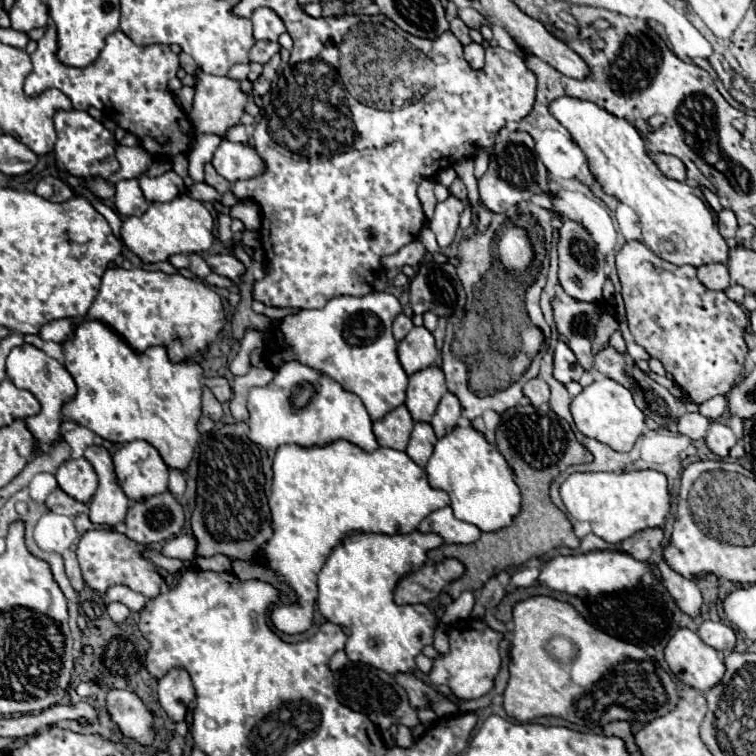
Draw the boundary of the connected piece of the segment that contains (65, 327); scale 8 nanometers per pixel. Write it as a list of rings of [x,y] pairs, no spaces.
[[[61,318],[61,320],[51,320],[47,322],[41,330],[39,330],[39,338],[43,340],[53,340],[53,342],[63,342],[73,334],[75,322],[69,318]]]

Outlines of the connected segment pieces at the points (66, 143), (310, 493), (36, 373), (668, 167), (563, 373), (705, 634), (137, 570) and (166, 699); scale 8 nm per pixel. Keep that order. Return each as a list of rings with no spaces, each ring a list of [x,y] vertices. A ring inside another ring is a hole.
[[[59,110],[53,118],[55,122],[55,132],[57,132],[57,142],[55,142],[55,156],[57,156],[57,166],[67,170],[69,174],[77,178],[109,178],[117,168],[115,160],[115,138],[113,134],[97,122],[93,116],[89,116],[83,110]]]
[[[335,440],[335,442],[329,442],[325,446],[295,446],[295,444],[287,444],[287,446],[279,446],[277,450],[277,456],[273,460],[273,490],[271,490],[271,498],[269,498],[269,506],[271,506],[271,514],[273,514],[273,538],[267,542],[265,550],[263,550],[263,562],[269,564],[279,576],[281,580],[285,580],[287,584],[293,586],[293,590],[297,592],[299,596],[299,604],[283,604],[283,606],[277,606],[273,612],[271,612],[271,620],[275,624],[275,628],[279,632],[285,632],[285,634],[299,634],[299,632],[305,632],[311,622],[313,622],[313,606],[315,606],[315,600],[317,600],[317,574],[321,570],[321,566],[325,564],[327,556],[331,554],[331,550],[341,542],[341,538],[349,532],[381,532],[381,534],[407,534],[407,532],[413,532],[417,530],[419,522],[439,510],[439,508],[445,508],[449,506],[449,496],[447,492],[443,490],[435,490],[429,486],[427,482],[427,474],[421,466],[417,466],[415,462],[411,462],[411,458],[407,458],[405,452],[399,452],[399,450],[393,450],[393,448],[377,448],[375,452],[365,452],[361,450],[359,446],[347,442],[347,440]]]
[[[23,344],[23,346],[17,346],[9,352],[9,356],[7,356],[7,376],[9,376],[9,380],[13,380],[15,386],[27,388],[41,402],[41,412],[27,418],[27,426],[33,432],[33,436],[37,438],[37,442],[41,446],[55,442],[59,438],[59,424],[63,422],[61,406],[67,400],[71,400],[77,392],[71,374],[55,358],[49,358],[43,350],[31,346],[31,344]]]
[[[651,154],[651,158],[655,160],[655,164],[659,166],[659,170],[661,170],[667,178],[673,178],[673,180],[679,180],[679,182],[685,182],[685,180],[687,180],[685,164],[683,164],[679,158],[669,156],[669,154]]]
[[[559,340],[557,342],[557,348],[555,348],[555,370],[553,370],[553,376],[561,382],[561,384],[567,384],[567,382],[573,382],[573,380],[579,380],[583,376],[583,368],[579,366],[575,354],[571,352],[571,348]]]
[[[705,620],[705,622],[699,626],[697,634],[699,634],[699,638],[701,638],[707,646],[711,646],[711,648],[715,648],[715,650],[719,650],[719,652],[731,652],[731,650],[735,648],[735,644],[737,644],[737,636],[735,636],[733,628],[729,628],[729,626],[723,624],[723,622]]]
[[[89,530],[81,536],[77,544],[77,560],[85,584],[95,592],[105,592],[115,584],[123,584],[133,592],[143,594],[145,598],[155,598],[165,584],[163,576],[157,572],[157,566],[143,556],[147,546],[129,540],[125,534],[115,530]]]
[[[173,668],[159,680],[159,704],[173,722],[185,720],[187,706],[193,698],[195,690],[183,668]]]

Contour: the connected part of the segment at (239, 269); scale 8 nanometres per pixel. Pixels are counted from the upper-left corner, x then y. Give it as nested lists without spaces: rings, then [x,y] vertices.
[[[203,252],[203,258],[207,258],[207,264],[213,272],[227,276],[231,280],[237,280],[237,276],[241,276],[245,272],[245,266],[231,254],[211,254],[211,252]]]

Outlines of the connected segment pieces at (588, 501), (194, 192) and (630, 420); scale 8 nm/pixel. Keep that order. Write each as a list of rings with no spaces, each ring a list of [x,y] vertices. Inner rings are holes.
[[[657,470],[577,472],[561,484],[559,492],[567,512],[577,520],[591,522],[593,532],[611,544],[623,542],[639,530],[661,526],[669,514],[667,478]]]
[[[205,182],[193,184],[189,188],[189,196],[195,198],[195,200],[199,200],[199,202],[215,202],[215,200],[221,200],[221,194],[213,186],[209,186]]]
[[[605,376],[597,378],[591,386],[583,388],[583,392],[573,398],[571,414],[575,418],[577,428],[585,436],[603,442],[617,452],[629,452],[635,440],[645,432],[645,414],[635,406],[631,392]]]

